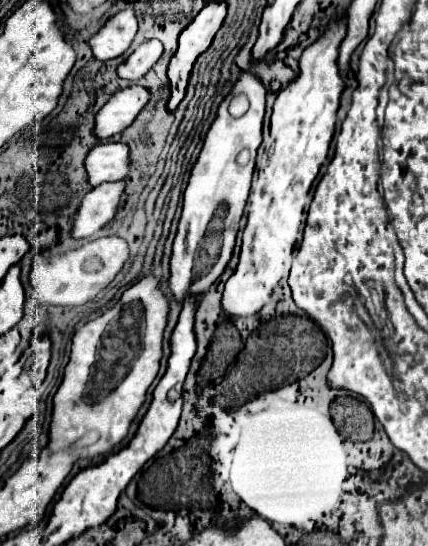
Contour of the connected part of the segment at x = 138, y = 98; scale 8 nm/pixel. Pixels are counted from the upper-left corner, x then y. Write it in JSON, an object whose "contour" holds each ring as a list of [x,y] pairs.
{"contour":[[[132,85],[114,93],[108,99],[108,103],[96,113],[92,135],[100,139],[108,139],[124,131],[128,125],[132,125],[132,121],[136,119],[140,109],[148,103],[148,99],[150,99],[148,89],[140,85]]]}

